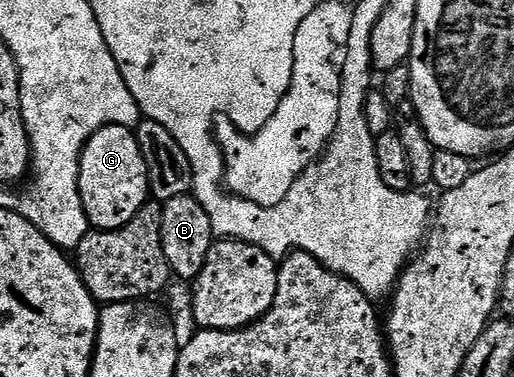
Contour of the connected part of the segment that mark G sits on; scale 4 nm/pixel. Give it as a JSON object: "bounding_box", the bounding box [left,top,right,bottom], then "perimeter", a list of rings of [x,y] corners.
{"bounding_box":[80,125,149,231],"perimeter":[[[110,125],[98,129],[98,133],[90,137],[90,141],[84,146],[84,152],[80,154],[80,196],[89,224],[97,231],[113,231],[126,225],[136,216],[138,209],[142,209],[142,205],[149,202],[148,170],[133,128]]]}

